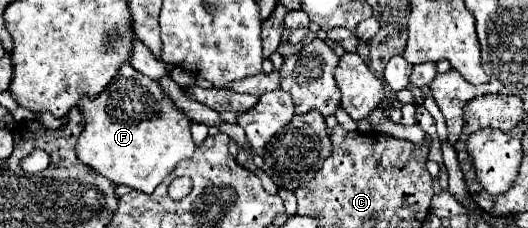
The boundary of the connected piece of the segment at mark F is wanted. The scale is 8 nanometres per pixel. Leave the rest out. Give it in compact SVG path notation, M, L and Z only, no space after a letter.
M128 61L96 99L80 99L78 109L84 117L84 131L78 137L76 155L114 185L152 193L180 161L194 155L190 119L174 107L154 79L132 69Z

